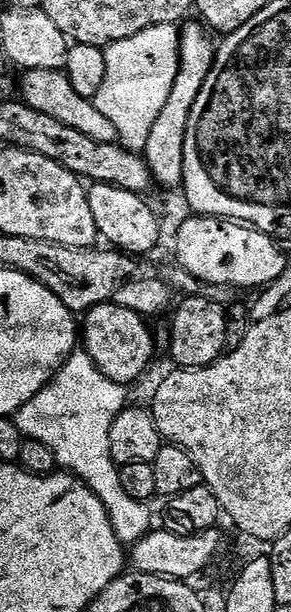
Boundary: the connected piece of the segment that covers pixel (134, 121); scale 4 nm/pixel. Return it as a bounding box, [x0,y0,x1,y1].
[94,24,180,153]

